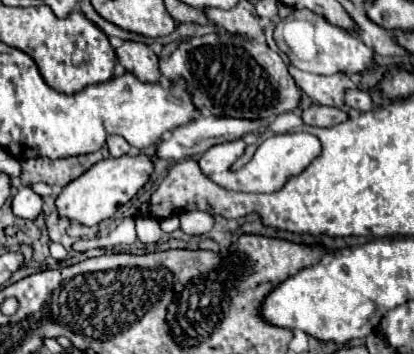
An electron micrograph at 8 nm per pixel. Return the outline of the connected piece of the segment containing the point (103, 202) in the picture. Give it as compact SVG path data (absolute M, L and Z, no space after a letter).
M126 154L120 158L100 160L90 170L86 170L80 178L64 186L62 194L56 200L58 214L70 220L78 220L86 226L94 226L102 220L108 220L118 212L120 206L128 204L136 196L136 192L148 182L152 172L154 172L154 162L146 154L134 154L134 156Z

